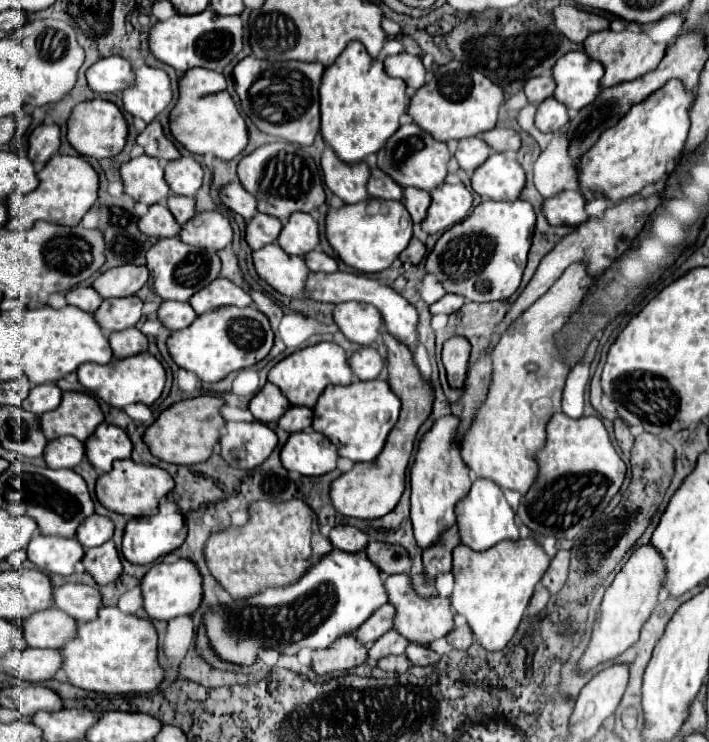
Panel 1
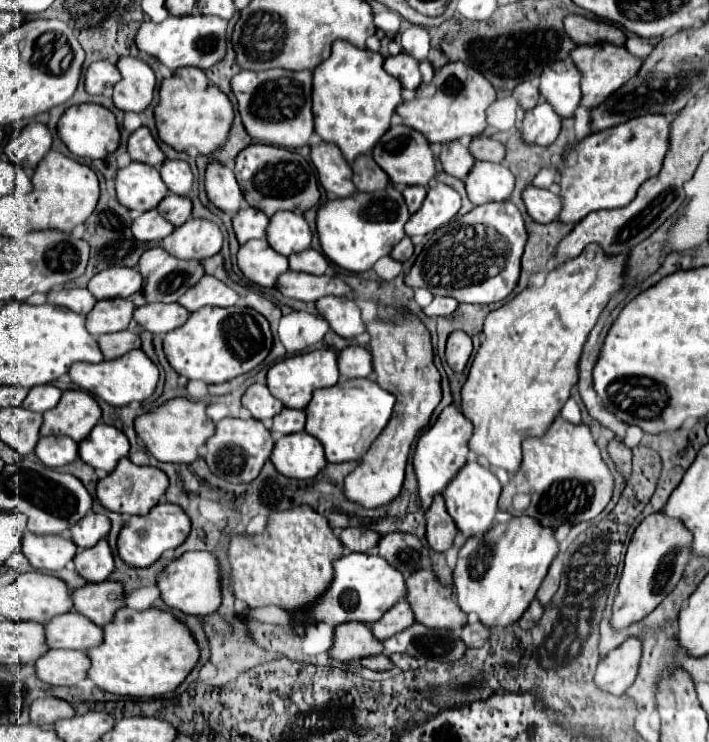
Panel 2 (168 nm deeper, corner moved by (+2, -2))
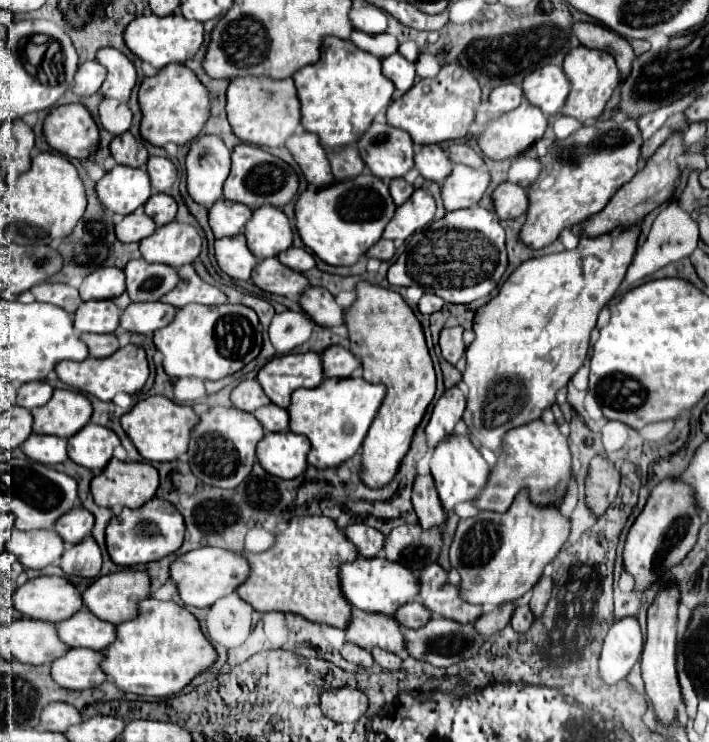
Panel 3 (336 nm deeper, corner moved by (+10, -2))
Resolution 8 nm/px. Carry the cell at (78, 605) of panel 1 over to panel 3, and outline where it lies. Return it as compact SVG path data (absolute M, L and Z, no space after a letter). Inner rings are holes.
M125 568L125 570L115 572L115 574L99 576L83 592L83 600L85 600L85 608L91 610L101 620L107 620L107 622L113 622L113 624L121 624L121 622L137 616L139 602L145 600L149 594L151 594L151 578L149 578L149 574L145 570Z

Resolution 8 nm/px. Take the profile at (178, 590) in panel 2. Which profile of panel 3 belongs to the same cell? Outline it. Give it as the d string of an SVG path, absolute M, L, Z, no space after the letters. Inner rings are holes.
M197 548L183 556L179 556L171 566L171 578L179 586L179 596L185 602L185 606L197 606L207 608L215 604L219 598L231 594L241 586L241 582L249 576L249 562L239 552L229 552L223 548Z

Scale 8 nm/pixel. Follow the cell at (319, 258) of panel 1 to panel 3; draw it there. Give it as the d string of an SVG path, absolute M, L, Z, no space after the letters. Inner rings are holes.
M295 246L281 252L279 262L283 262L285 266L289 266L289 268L293 268L297 272L307 272L307 270L311 270L315 266L313 256L305 248L295 248Z

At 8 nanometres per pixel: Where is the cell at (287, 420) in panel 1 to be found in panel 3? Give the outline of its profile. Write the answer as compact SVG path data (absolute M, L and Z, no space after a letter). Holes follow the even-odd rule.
M275 404L261 406L255 412L255 416L267 432L287 432L289 430L289 414L285 408L279 408Z

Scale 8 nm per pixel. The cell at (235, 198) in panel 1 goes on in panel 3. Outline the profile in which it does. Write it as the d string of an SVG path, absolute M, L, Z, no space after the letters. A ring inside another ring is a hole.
M199 134L189 144L185 160L187 192L203 206L211 206L223 196L223 184L231 170L231 152L221 136Z

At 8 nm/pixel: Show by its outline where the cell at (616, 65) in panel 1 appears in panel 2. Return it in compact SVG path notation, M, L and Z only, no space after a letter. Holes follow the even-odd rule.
M601 42L577 46L571 52L571 58L583 74L583 78L581 78L581 90L583 90L581 104L585 108L593 108L593 106L601 104L603 98L607 98L617 88L621 88L627 80L631 80L637 74L637 70L641 68L641 62L643 62L643 58L637 58L631 52L627 52L625 46L613 46L613 44L601 44Z

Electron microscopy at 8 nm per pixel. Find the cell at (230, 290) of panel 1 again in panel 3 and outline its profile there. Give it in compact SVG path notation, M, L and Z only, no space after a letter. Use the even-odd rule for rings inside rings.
M189 264L189 266L179 268L179 284L169 294L161 296L161 302L171 304L175 308L183 308L191 302L197 302L197 304L225 304L227 296L219 288L203 282L197 276L193 264Z

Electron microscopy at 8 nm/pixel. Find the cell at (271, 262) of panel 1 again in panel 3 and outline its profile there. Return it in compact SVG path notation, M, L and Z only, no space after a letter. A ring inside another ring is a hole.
M243 234L215 240L215 258L217 258L219 268L235 280L249 280L251 270L259 262L247 248Z

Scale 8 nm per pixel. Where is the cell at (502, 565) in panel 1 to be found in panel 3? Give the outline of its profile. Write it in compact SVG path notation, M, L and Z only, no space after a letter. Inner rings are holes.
M521 490L517 498L513 500L511 508L505 514L497 512L479 512L473 518L465 518L459 522L453 544L451 544L451 566L461 574L461 598L473 604L503 604L503 602L517 602L519 598L525 596L525 592L531 590L533 584L539 582L545 564L549 564L561 546L569 538L569 528L571 520L559 512L557 506L537 506L529 502L529 490Z

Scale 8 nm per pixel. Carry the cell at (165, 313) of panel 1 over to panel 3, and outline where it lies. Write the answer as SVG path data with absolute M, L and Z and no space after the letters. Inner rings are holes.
M131 302L121 314L121 328L137 334L155 332L171 324L175 314L175 306L163 302Z

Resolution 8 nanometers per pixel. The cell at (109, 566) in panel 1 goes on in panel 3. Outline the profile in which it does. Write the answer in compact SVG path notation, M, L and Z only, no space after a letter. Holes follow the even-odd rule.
M89 536L83 542L65 548L59 566L67 576L95 578L101 570L101 550L97 542Z

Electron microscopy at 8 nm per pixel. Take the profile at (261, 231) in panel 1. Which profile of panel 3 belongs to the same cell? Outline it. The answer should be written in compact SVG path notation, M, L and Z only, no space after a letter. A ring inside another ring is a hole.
M223 198L221 202L215 202L209 208L209 226L215 238L241 234L249 218L251 218L251 210L247 206L241 206L237 202L229 202Z

